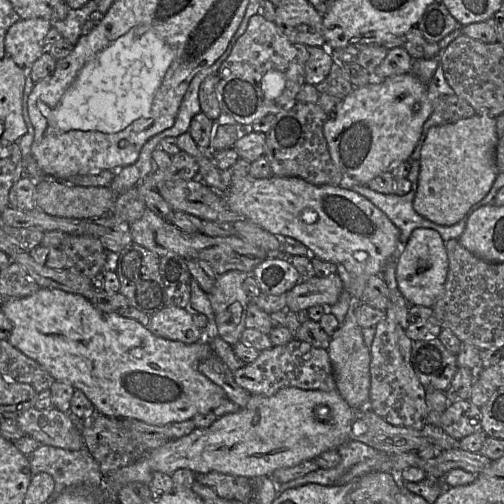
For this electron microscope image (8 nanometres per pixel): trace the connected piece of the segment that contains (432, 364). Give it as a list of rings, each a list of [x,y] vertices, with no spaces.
[[[439,337],[413,341],[411,364],[425,389],[446,391],[458,369],[456,355],[448,351]]]

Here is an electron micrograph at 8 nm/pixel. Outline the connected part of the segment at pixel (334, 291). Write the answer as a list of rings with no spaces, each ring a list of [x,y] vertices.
[[[337,272],[324,278],[315,276],[305,282],[300,281],[287,292],[286,309],[298,313],[315,305],[331,306],[338,301],[343,290]]]

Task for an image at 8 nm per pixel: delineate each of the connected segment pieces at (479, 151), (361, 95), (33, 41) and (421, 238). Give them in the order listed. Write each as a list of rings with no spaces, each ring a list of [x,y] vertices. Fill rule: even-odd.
[[[475,114],[454,123],[433,126],[421,148],[420,174],[413,200],[415,211],[442,226],[458,223],[490,191],[497,175],[496,117]]]
[[[410,72],[356,87],[339,102],[334,115],[328,117],[324,123],[323,133],[333,161],[346,177],[367,185],[376,176],[383,172],[392,172],[395,166],[410,158],[421,136],[423,125],[433,112],[427,88],[428,85]]]
[[[43,18],[20,19],[5,36],[5,52],[21,68],[28,70],[48,50],[46,35],[52,23]]]
[[[430,228],[413,230],[395,260],[398,288],[408,304],[433,307],[444,291],[449,268],[445,242],[439,232]]]

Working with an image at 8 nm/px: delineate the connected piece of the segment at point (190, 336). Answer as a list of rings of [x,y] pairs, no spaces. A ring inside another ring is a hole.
[[[164,307],[151,316],[148,328],[159,337],[185,344],[203,339],[203,332],[196,326],[193,314],[185,308]]]

